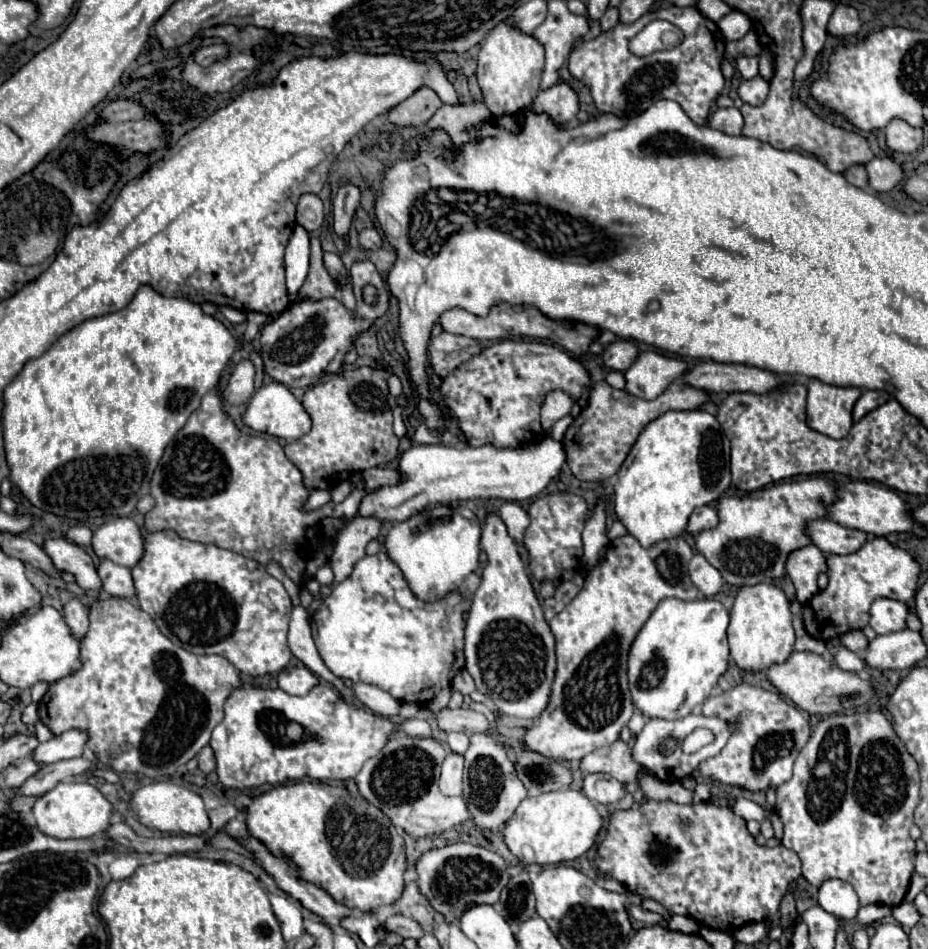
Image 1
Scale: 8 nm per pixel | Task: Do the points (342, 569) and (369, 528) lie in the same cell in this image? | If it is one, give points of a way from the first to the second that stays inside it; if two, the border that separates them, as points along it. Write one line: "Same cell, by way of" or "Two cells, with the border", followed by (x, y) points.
Same cell, by way of (345, 558), (353, 529), (369, 523)

